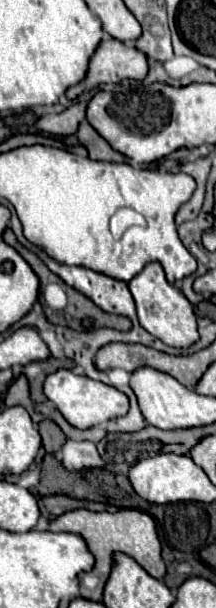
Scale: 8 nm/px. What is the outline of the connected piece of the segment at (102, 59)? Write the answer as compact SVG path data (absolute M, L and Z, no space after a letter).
M109 35L103 37L95 53L91 55L87 77L67 89L67 97L73 99L85 89L93 89L105 83L119 83L121 79L143 79L147 75L147 57L133 45L121 43Z

